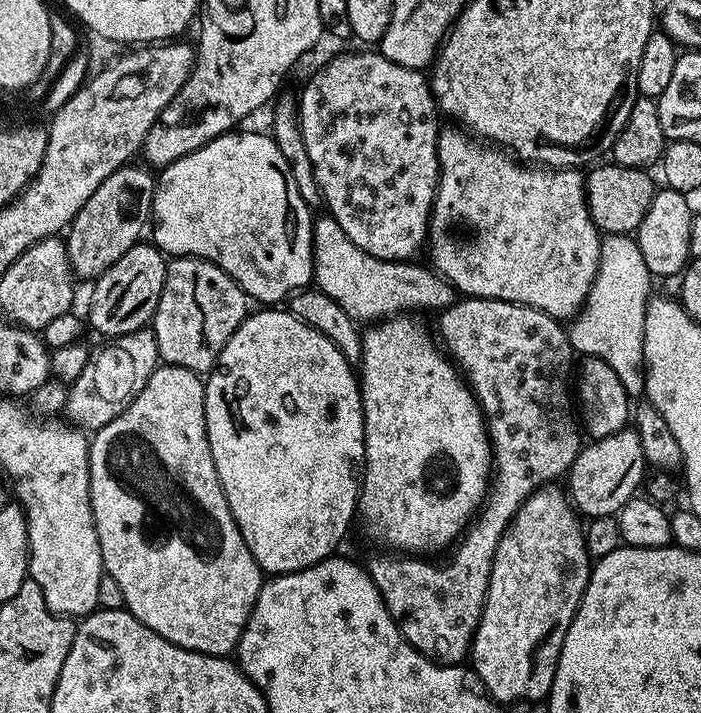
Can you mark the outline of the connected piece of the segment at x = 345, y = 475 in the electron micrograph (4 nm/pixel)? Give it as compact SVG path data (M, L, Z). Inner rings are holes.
M268 306L263 310L264 312L253 311L251 314L245 316L244 321L238 326L238 330L234 330L234 334L226 342L226 346L220 352L220 357L216 359L216 366L211 372L207 373L206 383L204 386L204 413L206 414L206 434L210 442L210 454L214 458L214 466L218 470L218 478L222 490L226 494L226 502L230 506L230 514L234 518L234 522L238 526L238 530L242 534L242 538L246 542L246 546L250 550L250 554L256 560L256 565L268 574L283 574L286 572L297 572L303 568L314 566L318 562L327 560L329 556L337 551L336 548L340 544L340 539L348 532L348 527L351 526L352 520L354 524L354 517L358 512L358 501L360 498L360 485L362 483L361 477L358 473L361 471L364 462L364 404L360 400L360 385L358 383L357 373L354 371L353 365L349 364L347 358L338 350L338 346L334 346L334 342L330 342L330 338L323 336L318 330L314 330L306 322L302 322L299 318L292 315L287 310L281 310L276 306Z

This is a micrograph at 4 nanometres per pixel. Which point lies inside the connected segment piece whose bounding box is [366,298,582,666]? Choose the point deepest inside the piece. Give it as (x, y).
(517, 360)

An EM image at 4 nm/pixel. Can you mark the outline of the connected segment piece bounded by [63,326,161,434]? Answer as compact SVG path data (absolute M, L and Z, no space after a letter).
M145 326L130 334L111 337L100 349L93 351L88 357L82 374L73 380L68 389L68 401L63 411L67 419L75 427L85 433L94 434L102 426L114 422L126 406L150 382L150 374L161 363L158 354L158 342L154 338L151 327Z

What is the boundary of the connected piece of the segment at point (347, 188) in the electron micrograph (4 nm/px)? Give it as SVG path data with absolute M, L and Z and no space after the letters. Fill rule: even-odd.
M360 50L364 52L344 52L333 60L328 60L308 80L308 85L300 92L298 99L298 115L300 117L300 129L302 130L302 142L306 146L306 154L312 163L314 178L320 187L320 193L324 195L324 204L331 216L336 219L338 226L346 230L346 238L354 242L366 254L383 260L411 261L416 251L425 247L428 239L428 220L432 217L432 204L436 201L436 183L440 181L440 163L436 153L436 116L438 109L436 99L432 97L432 85L429 77L423 71L406 66L398 66L390 62L378 50Z

